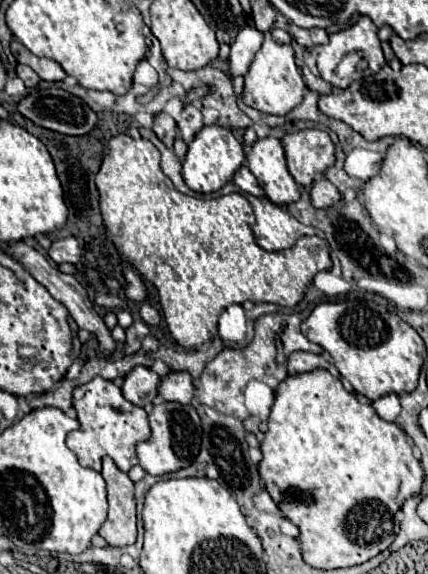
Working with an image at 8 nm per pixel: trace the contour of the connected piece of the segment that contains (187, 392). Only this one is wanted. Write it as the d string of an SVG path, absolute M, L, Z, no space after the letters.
M172 371L168 379L164 379L158 387L158 393L166 401L178 401L178 403L190 403L194 397L194 383L192 377L186 371Z

